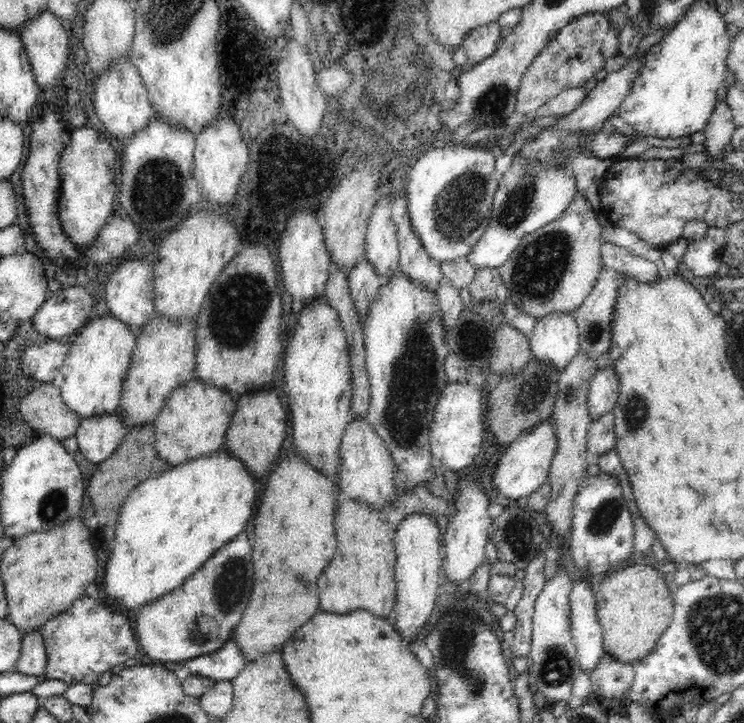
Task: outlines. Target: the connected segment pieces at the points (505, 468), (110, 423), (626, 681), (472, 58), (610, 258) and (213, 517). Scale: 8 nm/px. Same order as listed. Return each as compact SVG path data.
M551 418L538 424L538 426L522 432L512 444L509 444L492 470L492 484L504 498L517 500L528 498L535 490L538 490L547 481L548 471L552 457L556 450L556 435Z
M112 412L82 419L75 437L84 458L92 464L99 464L122 444L127 432L123 421Z
M607 653L596 664L596 670L589 675L592 693L601 700L619 699L627 702L628 690L634 684L634 662L616 660Z
M494 21L489 25L482 25L468 32L469 35L464 37L462 44L460 44L468 56L465 67L473 67L482 59L488 58L498 48L502 38L500 36L501 27Z
M606 240L601 242L600 256L601 266L627 274L628 277L634 277L640 282L653 283L663 273L659 262L651 262L644 257L634 255L625 247L617 246Z
M220 449L135 486L120 509L106 564L108 603L114 602L114 607L125 612L138 612L140 606L181 588L208 558L244 530L254 512L256 482L241 460Z

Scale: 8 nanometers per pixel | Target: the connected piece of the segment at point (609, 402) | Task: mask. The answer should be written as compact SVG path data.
M612 364L598 369L589 384L587 407L591 420L613 412L619 397L619 376Z

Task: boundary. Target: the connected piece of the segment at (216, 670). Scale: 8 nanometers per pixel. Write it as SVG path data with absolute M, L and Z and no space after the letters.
M227 640L211 653L183 661L190 674L205 676L215 682L232 680L246 664L235 640Z

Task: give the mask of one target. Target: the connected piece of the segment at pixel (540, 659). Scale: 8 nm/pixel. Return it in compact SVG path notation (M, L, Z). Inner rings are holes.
M558 565L557 574L548 580L535 603L533 613L533 628L531 633L531 649L528 654L532 689L544 702L573 701L571 696L574 680L580 674L577 659L577 648L571 630L571 594L572 580L564 566Z

